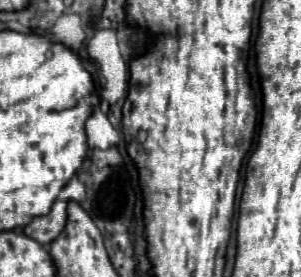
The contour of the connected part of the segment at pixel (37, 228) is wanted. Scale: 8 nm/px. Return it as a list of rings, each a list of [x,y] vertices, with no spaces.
[[[57,200],[47,216],[31,220],[31,224],[25,226],[25,234],[37,240],[43,246],[49,246],[65,228],[67,222],[67,202]]]

